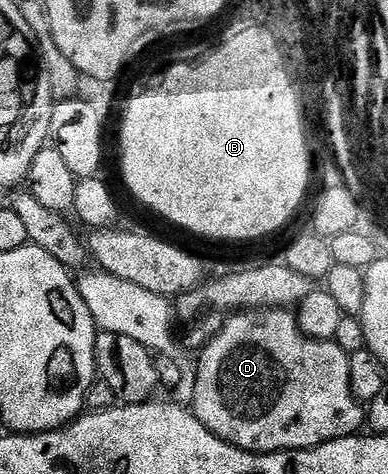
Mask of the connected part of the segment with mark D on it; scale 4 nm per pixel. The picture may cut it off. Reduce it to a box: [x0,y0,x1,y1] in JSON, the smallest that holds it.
[191,309,365,455]

